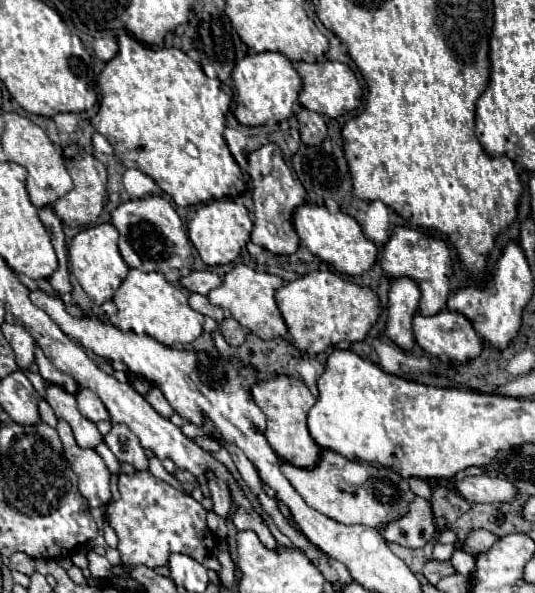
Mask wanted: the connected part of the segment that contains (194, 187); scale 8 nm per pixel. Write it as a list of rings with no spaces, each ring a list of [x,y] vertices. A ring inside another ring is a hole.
[[[127,30],[117,32],[119,54],[109,60],[99,74],[101,106],[91,120],[93,128],[103,134],[121,158],[125,168],[137,168],[151,176],[165,194],[169,194],[177,206],[191,206],[217,198],[235,198],[245,192],[241,170],[231,156],[223,138],[225,114],[229,112],[233,92],[221,80],[205,76],[201,66],[193,62],[179,48],[151,50],[137,42]]]

